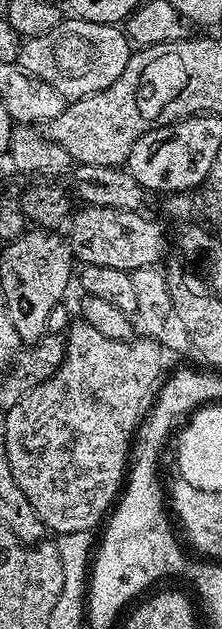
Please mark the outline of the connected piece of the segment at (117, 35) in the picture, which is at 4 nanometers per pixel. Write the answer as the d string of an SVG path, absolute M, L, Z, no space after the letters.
M66 17L49 33L22 39L17 64L32 77L48 81L66 100L73 101L108 89L124 72L131 52L132 44L121 26Z

